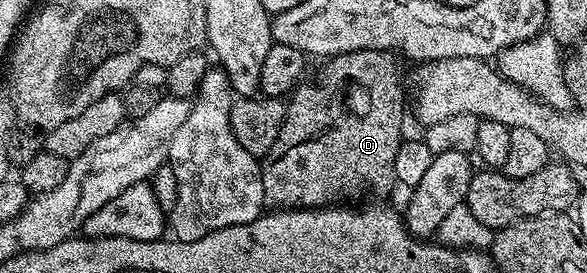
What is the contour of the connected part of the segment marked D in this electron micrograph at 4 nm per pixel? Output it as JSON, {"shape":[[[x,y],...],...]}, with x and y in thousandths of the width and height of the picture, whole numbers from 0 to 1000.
{"shape":[[[617,179],[615,187],[598,187],[581,201],[567,201],[557,220],[559,231],[538,275],[533,304],[518,297],[496,337],[494,359],[487,377],[484,414],[484,454],[460,542],[455,568],[446,582],[446,692],[450,696],[450,740],[463,766],[537,766],[540,758],[564,758],[584,747],[588,736],[600,736],[605,714],[613,714],[618,700],[635,700],[641,722],[654,722],[654,711],[676,681],[673,641],[673,575],[688,487],[688,304],[681,293],[681,231],[666,187],[646,187],[644,179]]]}

